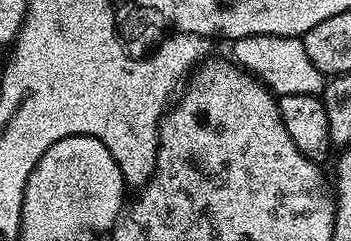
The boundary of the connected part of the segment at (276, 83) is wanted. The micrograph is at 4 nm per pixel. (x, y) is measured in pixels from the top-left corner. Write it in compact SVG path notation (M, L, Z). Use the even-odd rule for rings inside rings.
M247 36L234 39L233 60L239 67L260 79L265 86L281 97L283 95L320 95L325 88L326 75L308 59L302 37Z

